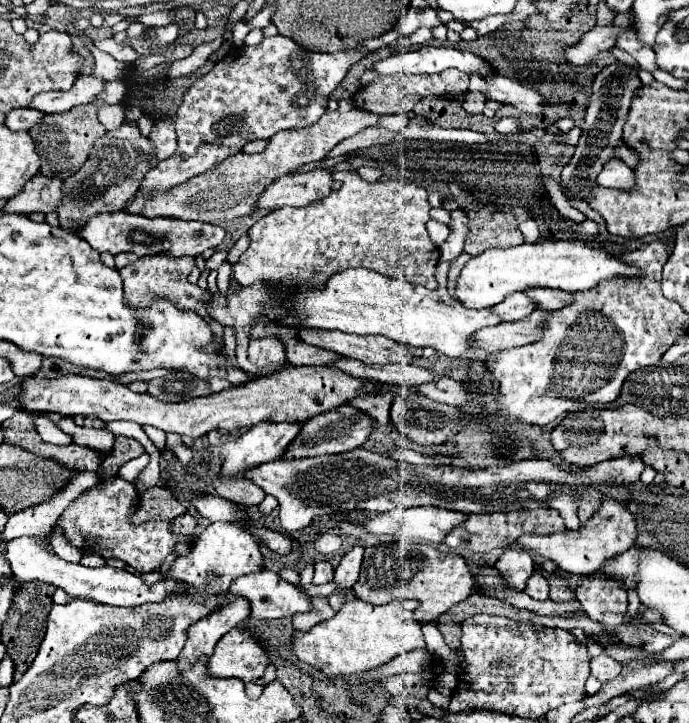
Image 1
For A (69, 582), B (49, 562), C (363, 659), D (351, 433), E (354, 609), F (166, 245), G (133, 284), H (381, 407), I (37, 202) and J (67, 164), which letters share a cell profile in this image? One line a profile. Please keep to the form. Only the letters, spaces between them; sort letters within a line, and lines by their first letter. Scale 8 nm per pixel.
A B
C E
D
F
G
H
I
J

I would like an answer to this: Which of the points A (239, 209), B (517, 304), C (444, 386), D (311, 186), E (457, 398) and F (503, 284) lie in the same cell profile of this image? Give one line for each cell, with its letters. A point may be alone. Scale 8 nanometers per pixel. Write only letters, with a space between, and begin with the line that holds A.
A
B
C E
D
F

